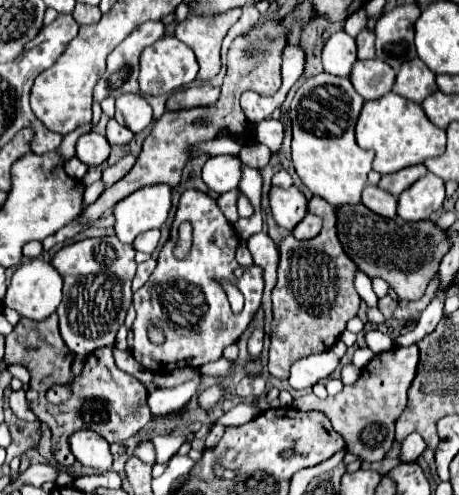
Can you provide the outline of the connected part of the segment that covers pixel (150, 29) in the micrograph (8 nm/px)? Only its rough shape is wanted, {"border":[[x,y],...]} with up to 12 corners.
{"border":[[147,21],[107,57],[93,101],[139,93],[139,53],[165,35]]}

